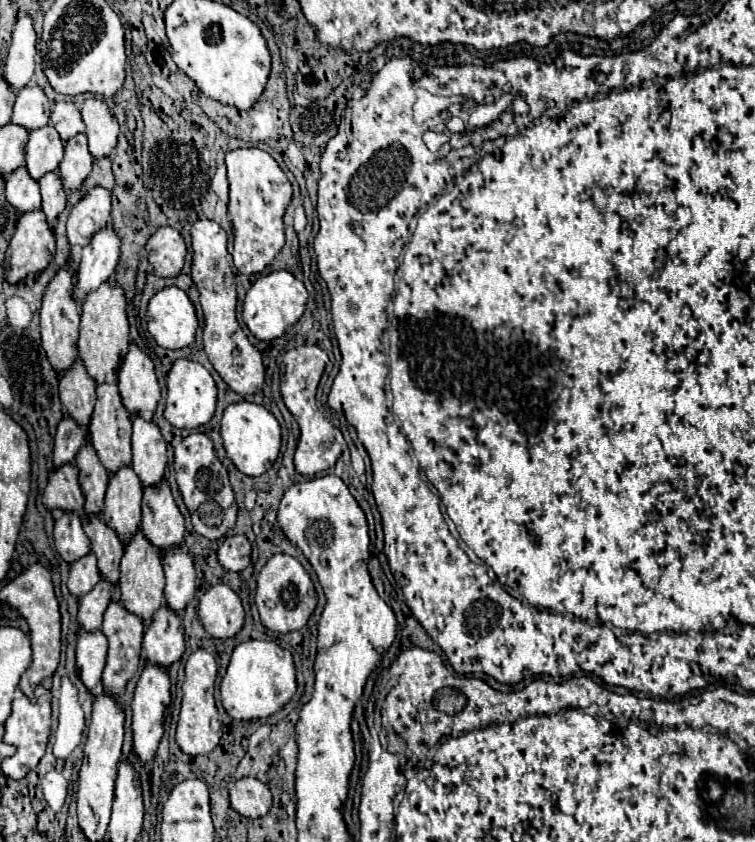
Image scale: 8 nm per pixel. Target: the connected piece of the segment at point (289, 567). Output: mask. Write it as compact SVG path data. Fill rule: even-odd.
M274 554L258 574L256 588L256 606L262 618L262 624L272 632L294 632L306 626L308 618L316 608L316 590L314 582L302 564L288 554Z

